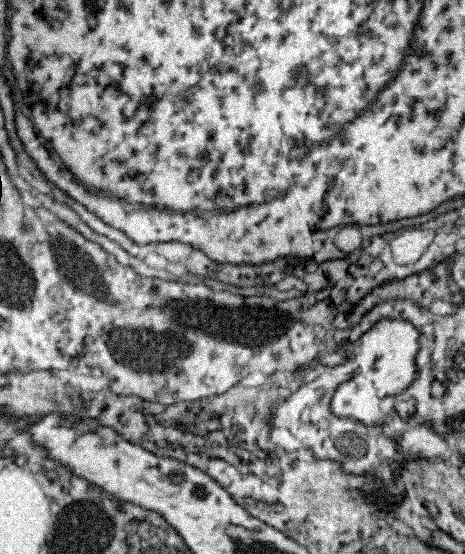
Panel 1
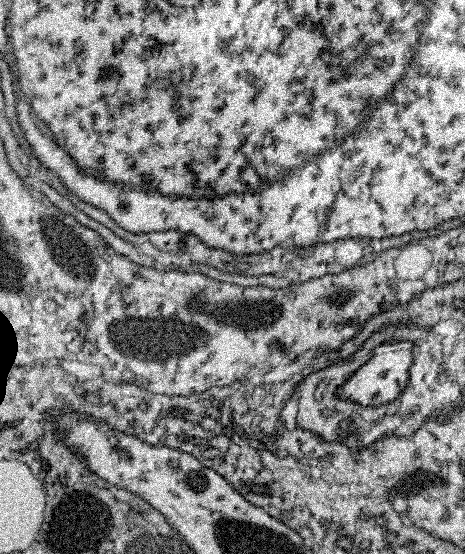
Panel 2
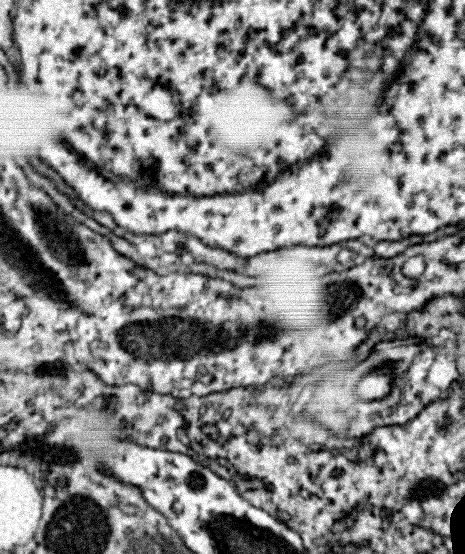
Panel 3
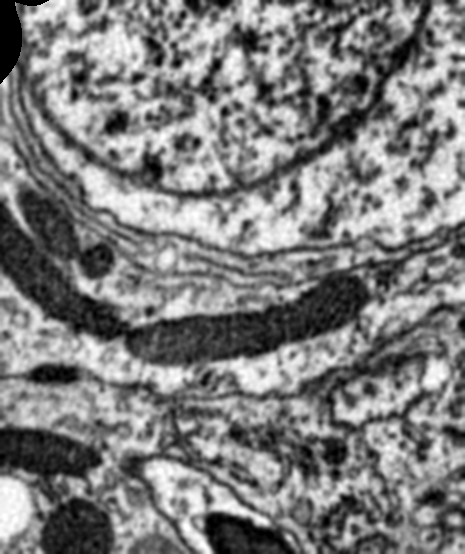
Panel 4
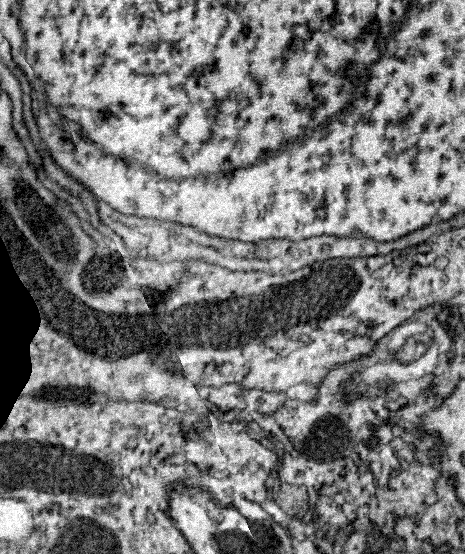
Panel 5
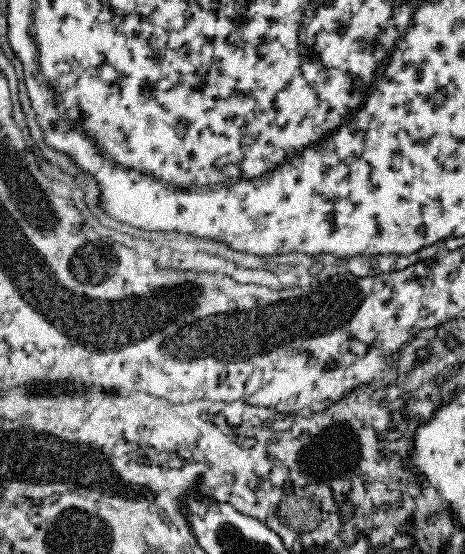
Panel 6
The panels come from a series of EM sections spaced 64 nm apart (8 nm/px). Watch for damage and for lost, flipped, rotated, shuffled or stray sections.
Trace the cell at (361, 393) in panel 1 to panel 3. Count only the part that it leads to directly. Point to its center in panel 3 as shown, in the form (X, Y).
(378, 384)

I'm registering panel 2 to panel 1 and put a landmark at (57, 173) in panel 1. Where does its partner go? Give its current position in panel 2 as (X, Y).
(53, 161)

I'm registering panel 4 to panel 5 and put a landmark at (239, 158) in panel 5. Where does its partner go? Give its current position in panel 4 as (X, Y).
(246, 171)

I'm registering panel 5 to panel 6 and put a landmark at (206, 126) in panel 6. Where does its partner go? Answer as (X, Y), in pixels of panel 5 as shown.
(199, 113)

